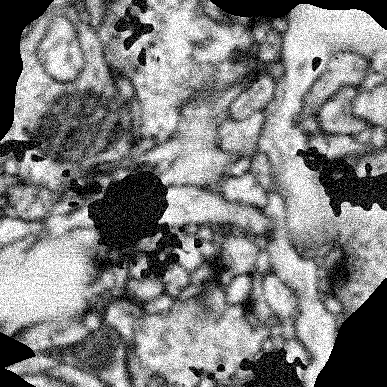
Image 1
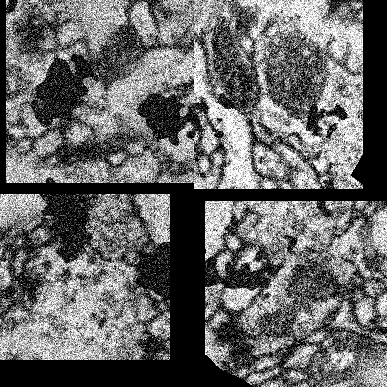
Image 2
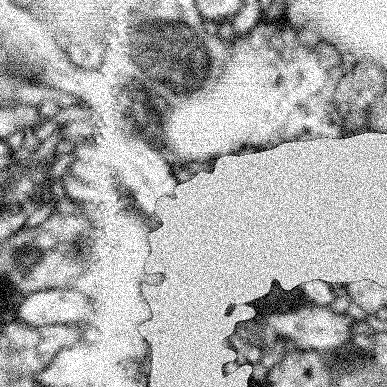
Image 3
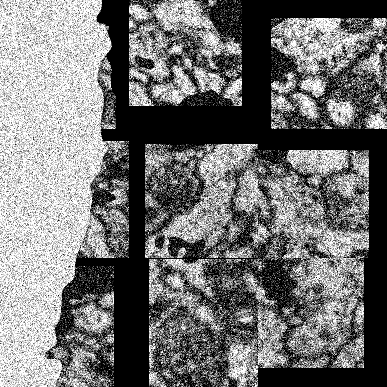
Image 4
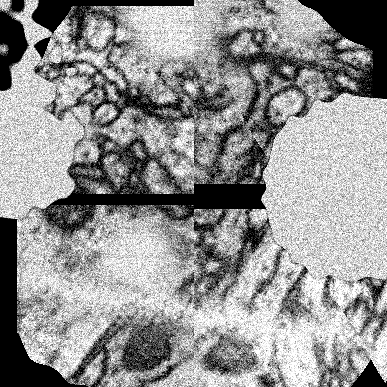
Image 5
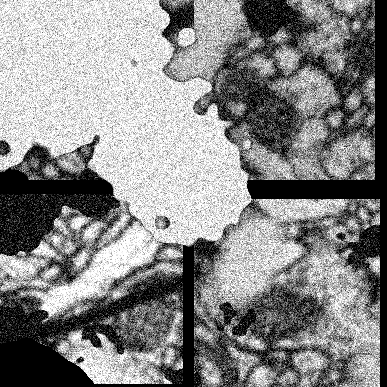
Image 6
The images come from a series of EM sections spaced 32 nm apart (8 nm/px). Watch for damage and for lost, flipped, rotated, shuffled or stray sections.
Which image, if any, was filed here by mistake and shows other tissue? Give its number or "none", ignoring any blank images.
5

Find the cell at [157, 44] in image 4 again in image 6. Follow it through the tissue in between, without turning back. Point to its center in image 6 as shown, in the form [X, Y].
[350, 151]

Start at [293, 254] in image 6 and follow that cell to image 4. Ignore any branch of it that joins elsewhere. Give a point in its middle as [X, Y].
[335, 243]

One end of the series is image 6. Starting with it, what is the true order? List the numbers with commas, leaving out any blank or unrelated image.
6, 2, 3, 1, 4

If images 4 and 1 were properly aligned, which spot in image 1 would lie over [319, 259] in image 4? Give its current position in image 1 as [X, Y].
[192, 27]

